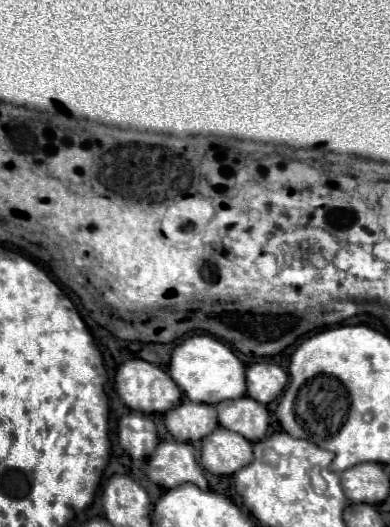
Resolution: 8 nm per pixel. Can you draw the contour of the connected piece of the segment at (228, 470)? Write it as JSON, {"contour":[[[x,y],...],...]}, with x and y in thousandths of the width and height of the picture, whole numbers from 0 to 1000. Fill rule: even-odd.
{"contour":[[[569,808],[518,835],[513,884],[544,899],[600,899],[636,884],[646,869],[646,839]]]}

